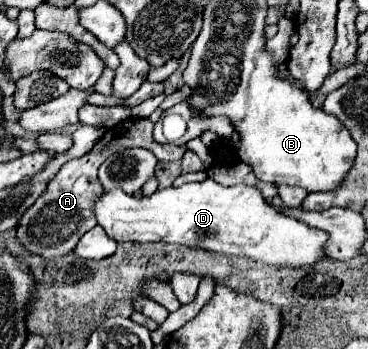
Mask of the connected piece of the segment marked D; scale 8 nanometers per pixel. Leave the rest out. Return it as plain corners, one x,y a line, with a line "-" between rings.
207,179
203,183
187,183
181,187
157,189
149,197
145,197
145,195
135,197
135,195
123,193
121,189
113,189
113,191
105,191
99,197
99,201
95,201
93,213
95,213
97,223
115,241
181,243
181,245
189,245
189,247
217,251
223,255
245,255
245,257
251,257
251,259
267,263
267,265
287,265
287,267
313,265
315,261
325,259
321,245
325,245
327,233
321,233
319,229
311,229
297,219
281,215
261,197
259,189
247,187
247,185
225,187
225,185
215,183
213,179

